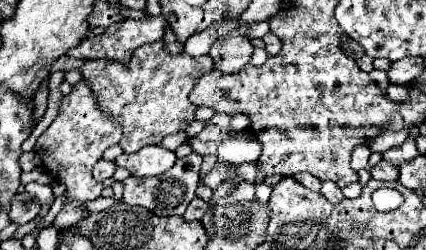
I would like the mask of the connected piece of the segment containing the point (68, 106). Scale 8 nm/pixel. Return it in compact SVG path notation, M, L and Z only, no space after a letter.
M82 80L74 86L72 94L62 98L58 118L38 138L38 144L34 148L36 154L40 154L44 168L48 168L50 174L58 182L64 182L66 190L70 190L70 194L66 194L64 208L60 210L60 214L54 220L54 228L76 226L80 220L84 220L84 216L90 214L86 210L86 202L100 198L102 188L104 188L102 182L94 180L94 176L92 176L94 164L96 164L96 160L102 158L106 148L120 142L120 136L122 136L120 126L114 124L114 120L108 120L108 116L104 116L100 112L100 108L96 108L92 90L88 90L88 84L84 84Z

